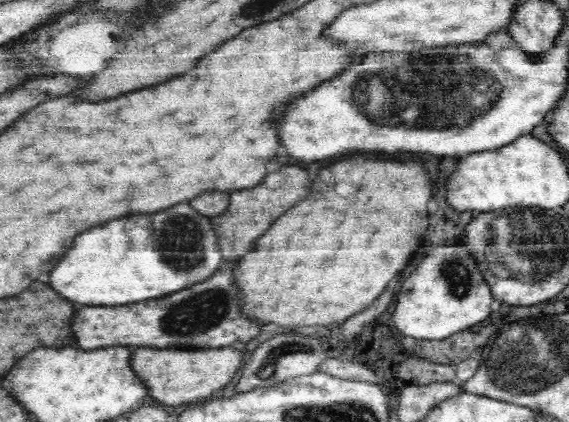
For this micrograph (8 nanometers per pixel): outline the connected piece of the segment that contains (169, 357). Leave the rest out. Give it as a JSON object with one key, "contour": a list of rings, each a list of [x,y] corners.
{"contour":[[[232,347],[226,349],[206,349],[206,351],[134,351],[134,357],[130,359],[130,365],[134,365],[134,373],[142,379],[146,385],[147,395],[160,401],[166,406],[178,406],[185,403],[200,403],[210,399],[222,387],[229,389],[237,380],[236,373],[242,365],[242,353],[234,351]]]}

